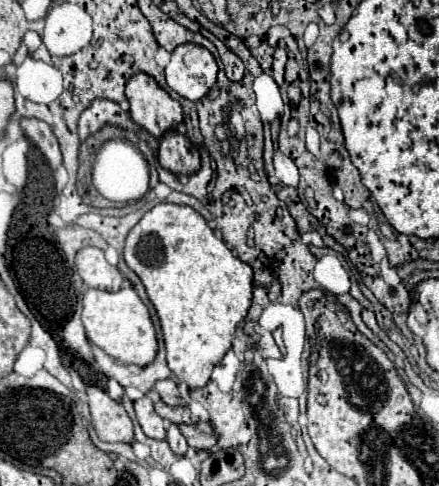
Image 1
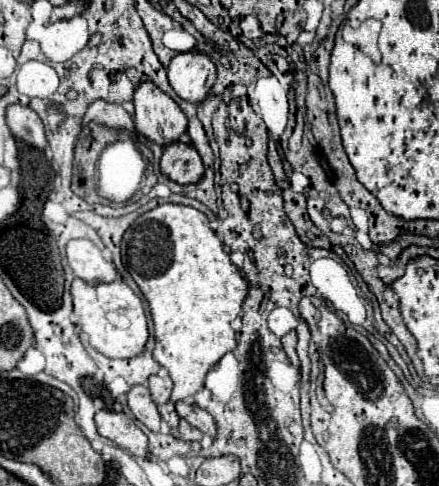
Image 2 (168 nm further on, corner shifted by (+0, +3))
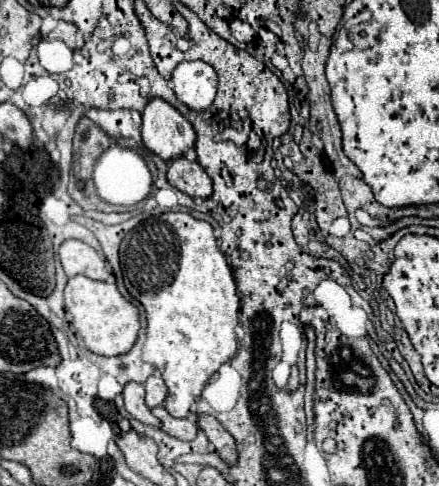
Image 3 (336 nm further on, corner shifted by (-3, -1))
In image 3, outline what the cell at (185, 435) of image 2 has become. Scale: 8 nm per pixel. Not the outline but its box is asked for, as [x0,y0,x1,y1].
[151,408,199,440]

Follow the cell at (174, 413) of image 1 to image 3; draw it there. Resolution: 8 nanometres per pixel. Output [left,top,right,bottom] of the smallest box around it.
[195,414,237,462]

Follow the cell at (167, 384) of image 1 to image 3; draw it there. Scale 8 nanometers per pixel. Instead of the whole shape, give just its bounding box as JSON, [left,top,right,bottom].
[145,372,169,408]

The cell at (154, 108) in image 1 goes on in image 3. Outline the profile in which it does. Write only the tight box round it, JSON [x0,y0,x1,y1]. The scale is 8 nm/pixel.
[143,98,195,162]

